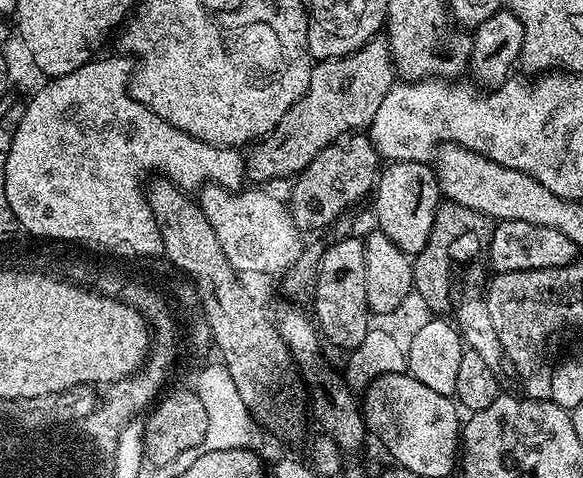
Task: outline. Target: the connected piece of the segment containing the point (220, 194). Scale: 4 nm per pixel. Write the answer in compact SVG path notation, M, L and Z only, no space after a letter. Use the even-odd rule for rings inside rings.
M208 184L198 193L197 203L213 234L217 234L217 242L221 242L225 258L236 272L256 272L259 276L286 273L297 262L297 258L301 258L305 247L304 233L295 224L290 207L284 201L282 204L273 193L263 192L267 190L247 191Z

